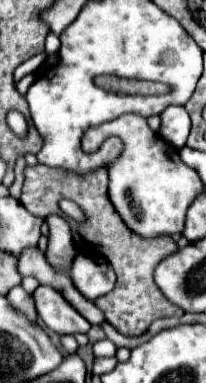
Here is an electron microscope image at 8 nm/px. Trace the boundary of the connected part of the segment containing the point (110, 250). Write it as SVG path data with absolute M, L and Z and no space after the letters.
M27 166L25 168L25 184L21 194L21 204L35 216L47 218L49 214L61 214L59 200L67 198L81 206L85 220L79 224L79 252L89 254L93 258L107 258L117 274L117 286L95 300L95 306L101 308L105 314L105 320L123 336L141 336L153 320L167 318L167 316L183 316L183 310L169 302L161 290L157 288L153 280L155 266L175 254L179 246L173 242L173 238L137 238L125 224L121 224L121 216L113 212L113 204L107 196L107 168L97 170L97 174L87 174L87 178L81 178L73 172L47 168L47 166Z

